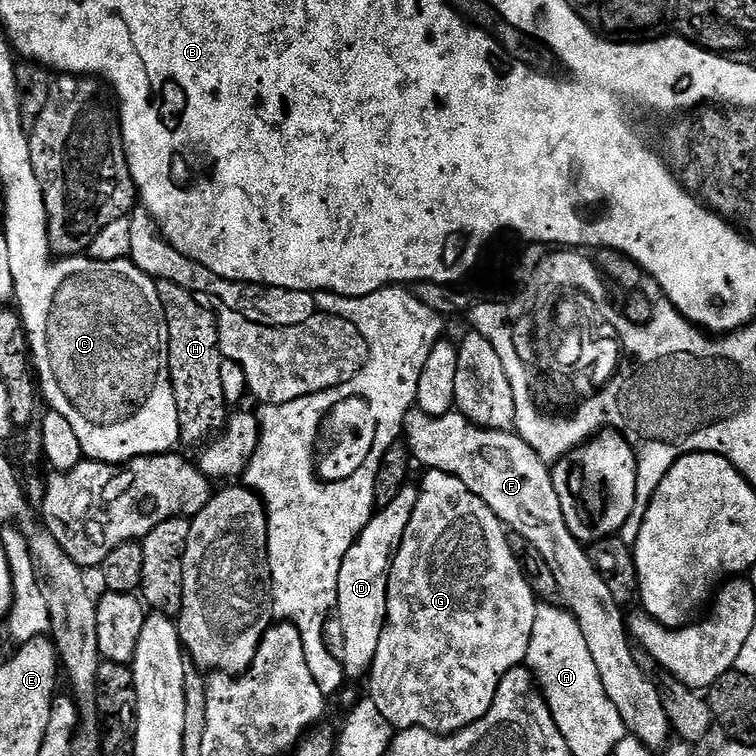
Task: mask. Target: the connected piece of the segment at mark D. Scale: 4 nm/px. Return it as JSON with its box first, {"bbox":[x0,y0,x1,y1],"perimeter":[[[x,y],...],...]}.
{"bbox":[334,486,419,681],"perimeter":[[[405,486],[398,490],[394,502],[383,505],[373,514],[360,537],[353,542],[350,550],[346,550],[346,558],[342,558],[334,616],[340,619],[340,636],[344,639],[344,649],[339,649],[338,657],[349,681],[363,681],[372,668],[374,653],[378,650],[378,638],[382,638],[388,613],[386,598],[392,560],[406,534],[406,526],[410,526],[410,514],[414,514],[419,497],[419,487]]]}

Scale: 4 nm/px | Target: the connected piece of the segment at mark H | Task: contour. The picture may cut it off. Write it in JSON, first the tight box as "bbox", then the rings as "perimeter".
{"bbox":[156,280,230,446],"perimeter":[[[158,280],[156,289],[168,323],[168,369],[178,406],[180,439],[185,445],[200,446],[213,435],[212,428],[223,429],[230,415],[219,373],[222,357],[216,333],[216,314],[211,307],[203,308],[200,305],[203,303],[193,293],[174,282]]]}

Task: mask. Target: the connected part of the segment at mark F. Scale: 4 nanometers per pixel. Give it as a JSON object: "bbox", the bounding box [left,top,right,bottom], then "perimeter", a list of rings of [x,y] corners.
{"bbox":[402,406,673,750],"perimeter":[[[413,406],[404,419],[402,433],[403,443],[407,444],[411,459],[425,464],[425,469],[433,472],[445,472],[466,482],[468,489],[499,518],[505,529],[522,534],[522,538],[530,538],[534,546],[546,558],[546,566],[554,570],[554,582],[558,582],[558,596],[563,607],[570,613],[571,619],[580,627],[586,638],[586,646],[590,646],[590,654],[594,658],[594,666],[598,666],[598,678],[602,678],[602,686],[606,690],[606,698],[614,702],[614,710],[624,723],[625,733],[641,740],[647,748],[660,750],[669,743],[668,736],[673,735],[670,722],[666,718],[666,710],[662,710],[662,698],[659,687],[649,673],[634,662],[634,644],[626,623],[625,609],[610,595],[606,582],[602,582],[602,574],[594,566],[589,549],[570,534],[566,526],[566,518],[562,518],[562,502],[554,490],[552,473],[549,465],[531,449],[523,438],[515,431],[498,428],[481,428],[473,420],[467,420],[459,410],[453,410],[441,416],[431,416],[422,409]]]}

